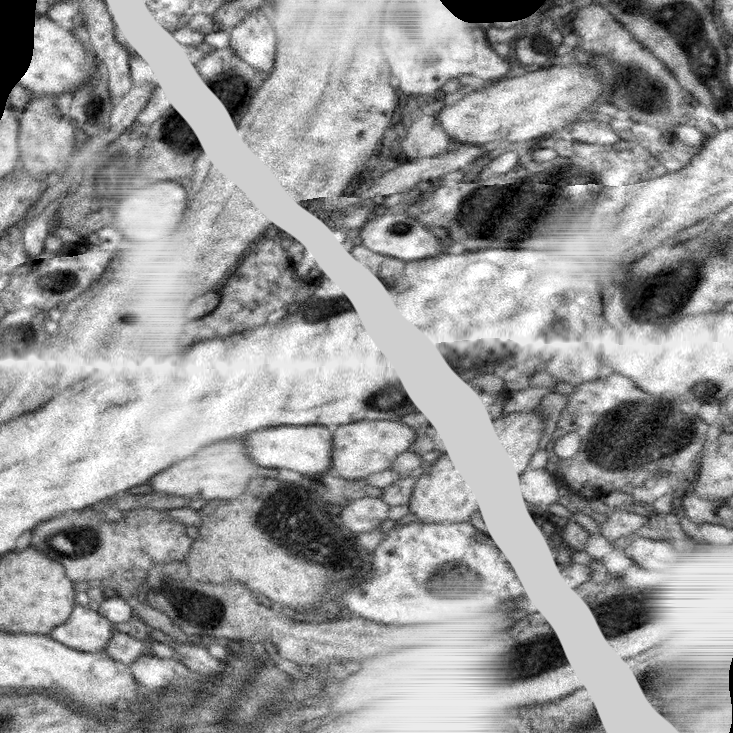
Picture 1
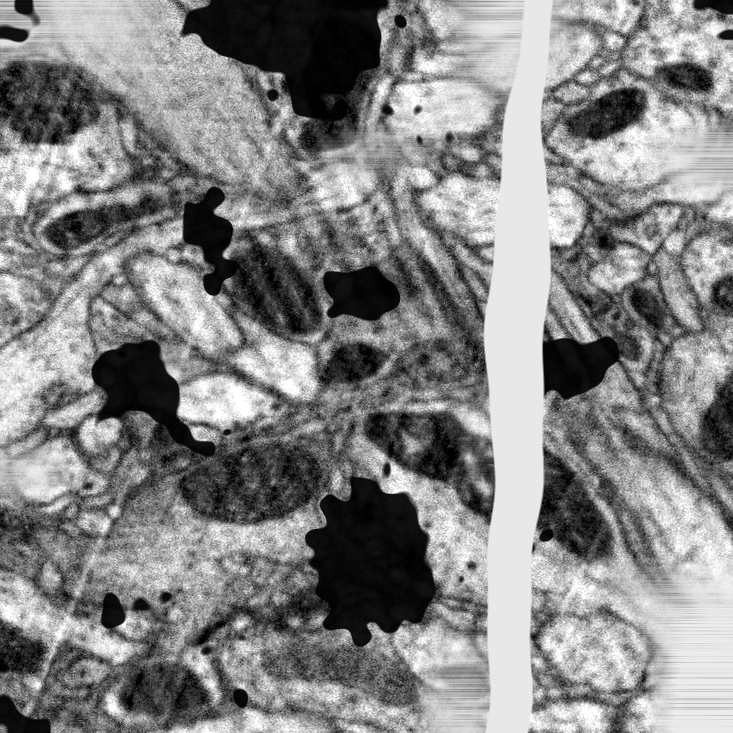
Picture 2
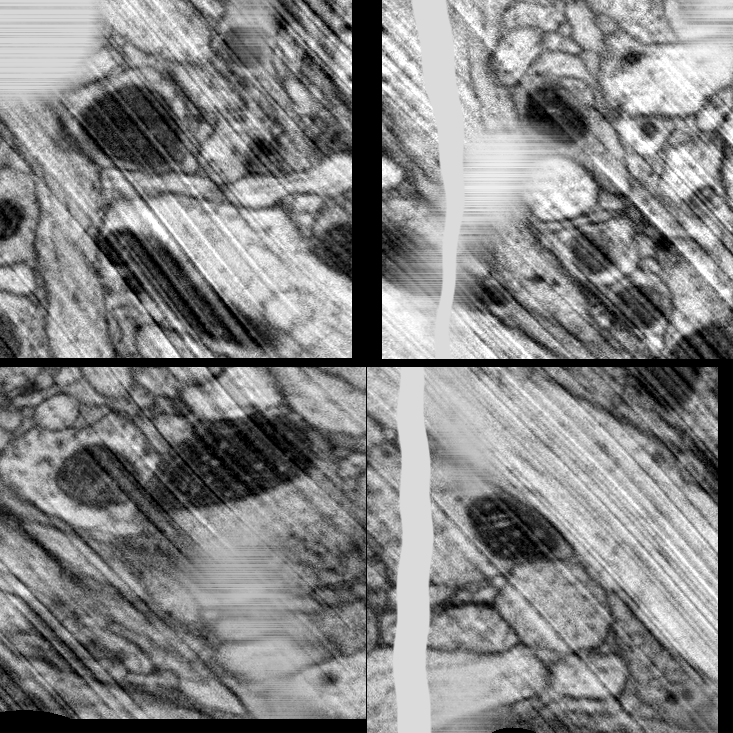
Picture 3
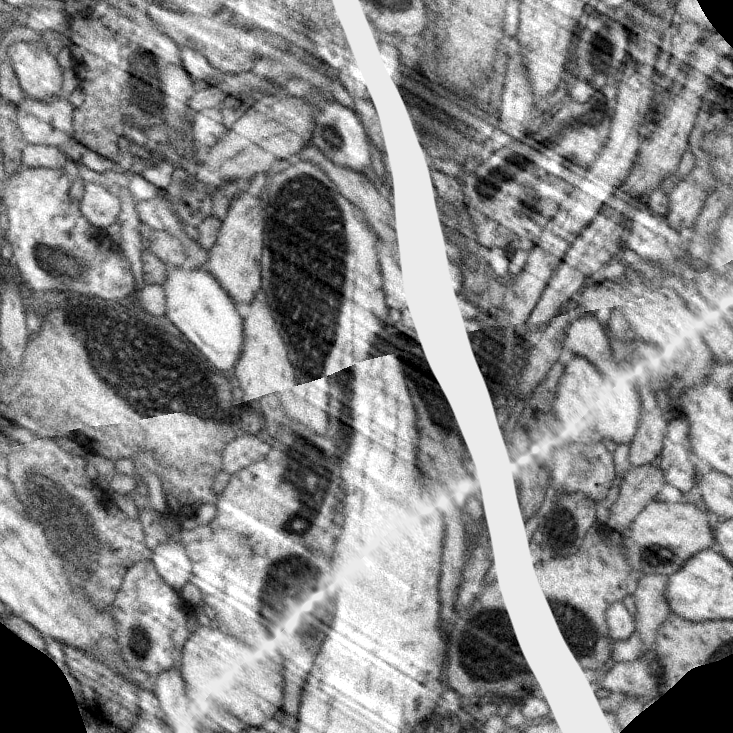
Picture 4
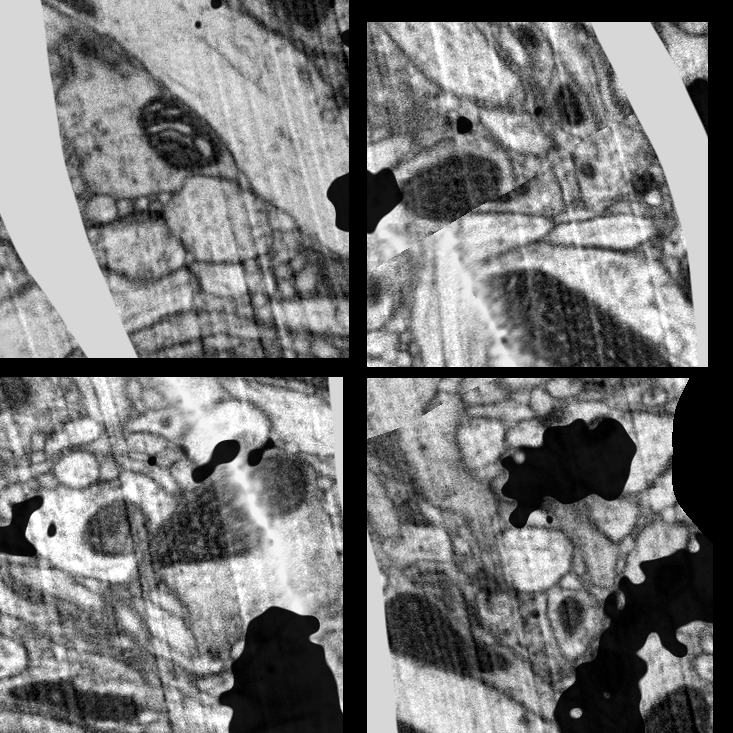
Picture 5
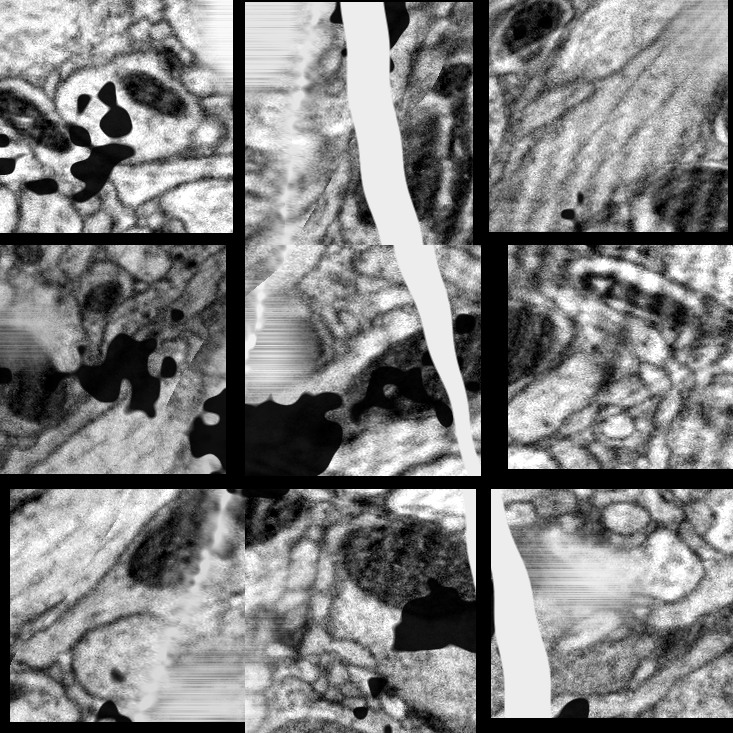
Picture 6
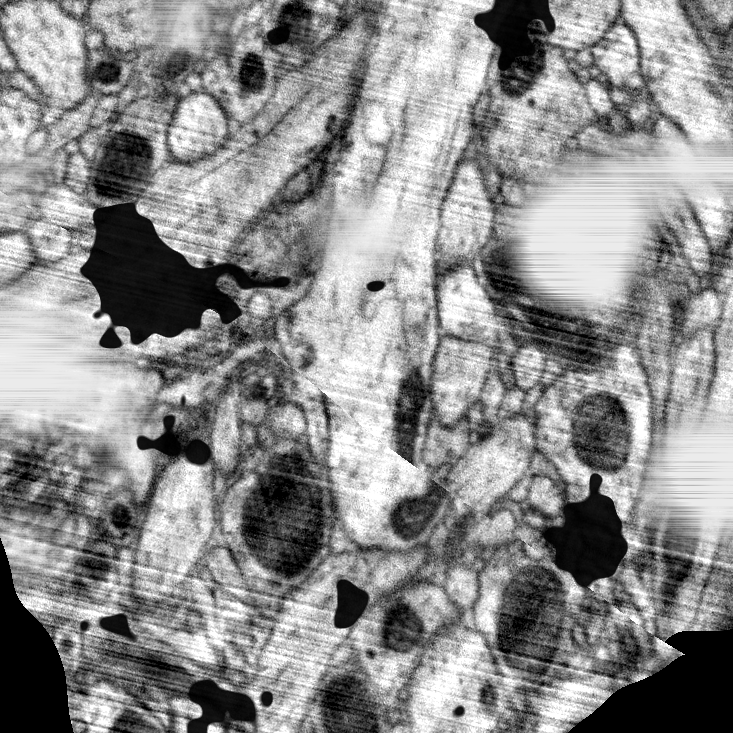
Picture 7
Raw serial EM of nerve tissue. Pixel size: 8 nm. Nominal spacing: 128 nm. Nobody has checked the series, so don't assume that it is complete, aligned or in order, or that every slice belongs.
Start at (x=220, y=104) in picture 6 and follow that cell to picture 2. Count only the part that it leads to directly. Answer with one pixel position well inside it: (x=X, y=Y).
(x=548, y=109)

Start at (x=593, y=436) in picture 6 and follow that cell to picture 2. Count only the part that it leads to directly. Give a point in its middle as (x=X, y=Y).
(x=120, y=338)

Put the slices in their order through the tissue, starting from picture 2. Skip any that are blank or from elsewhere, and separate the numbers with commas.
2, 6, 4, 5, 3, 7, 1

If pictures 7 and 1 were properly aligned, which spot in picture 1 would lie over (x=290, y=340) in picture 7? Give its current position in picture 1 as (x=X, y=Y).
(x=380, y=263)

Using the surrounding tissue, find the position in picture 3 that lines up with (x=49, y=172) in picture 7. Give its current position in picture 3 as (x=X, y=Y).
(x=575, y=37)

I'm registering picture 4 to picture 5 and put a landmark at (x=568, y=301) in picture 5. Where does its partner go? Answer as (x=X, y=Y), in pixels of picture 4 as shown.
(x=325, y=246)

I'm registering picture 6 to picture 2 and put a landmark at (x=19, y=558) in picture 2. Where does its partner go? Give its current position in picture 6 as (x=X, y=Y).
(x=687, y=659)

